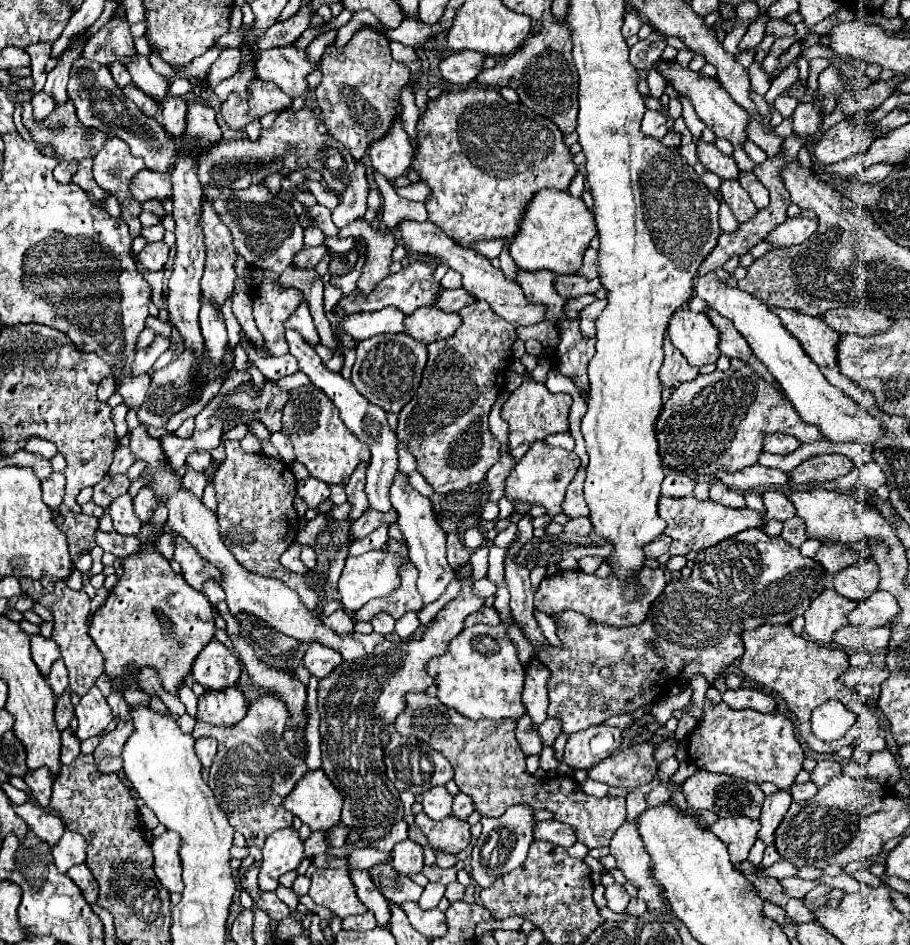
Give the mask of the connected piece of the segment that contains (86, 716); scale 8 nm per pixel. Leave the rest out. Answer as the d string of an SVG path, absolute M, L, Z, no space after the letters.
M91 687L91 691L81 697L79 705L75 707L75 717L79 721L79 727L75 733L79 741L99 735L113 721L111 709L97 687Z

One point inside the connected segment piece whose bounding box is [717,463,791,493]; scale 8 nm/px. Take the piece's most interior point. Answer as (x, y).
(750, 478)

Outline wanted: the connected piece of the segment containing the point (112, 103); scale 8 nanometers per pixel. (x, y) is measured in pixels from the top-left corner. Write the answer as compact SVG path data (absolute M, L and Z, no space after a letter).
M83 57L75 59L75 63L71 65L67 93L71 101L75 103L77 117L83 125L99 129L107 133L109 137L119 137L121 141L125 141L131 153L145 161L147 169L159 171L159 173L171 171L175 147L171 147L169 133L163 129L163 125L157 119L143 115L143 111L139 111L139 107L135 107L135 103L131 103L131 99L123 95L123 89L117 87L117 83L113 81L109 67L95 63L95 61L87 61Z

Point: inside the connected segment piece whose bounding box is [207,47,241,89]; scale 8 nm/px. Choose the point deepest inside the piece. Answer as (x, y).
(226, 65)

